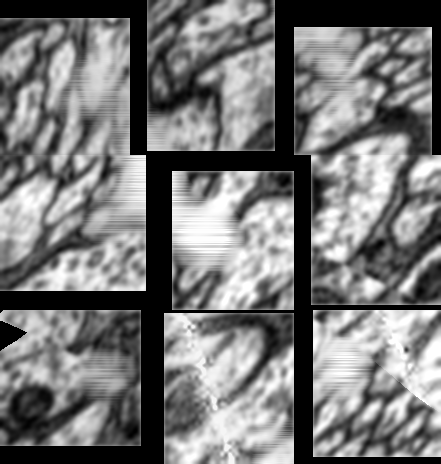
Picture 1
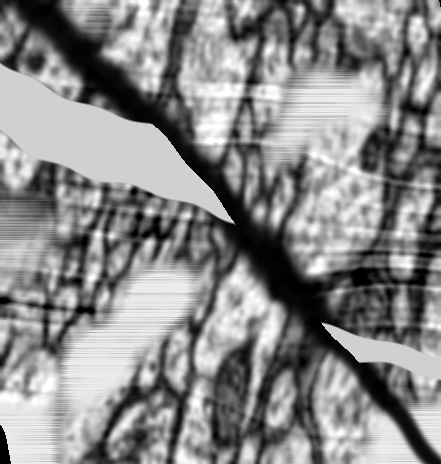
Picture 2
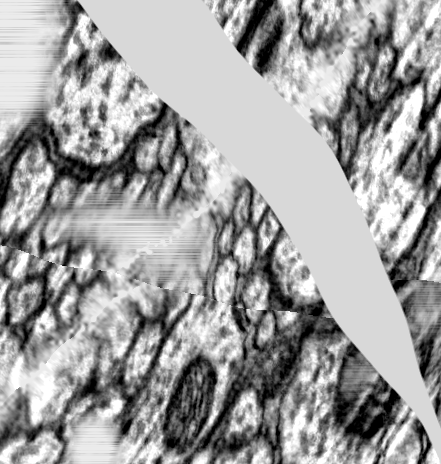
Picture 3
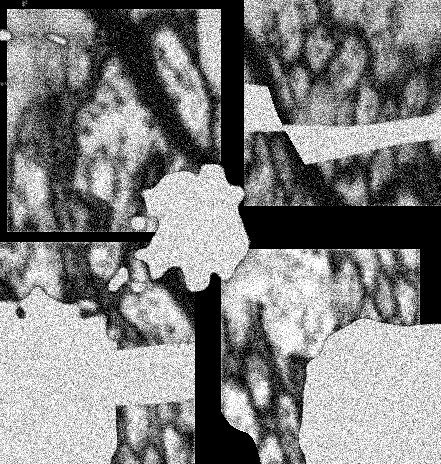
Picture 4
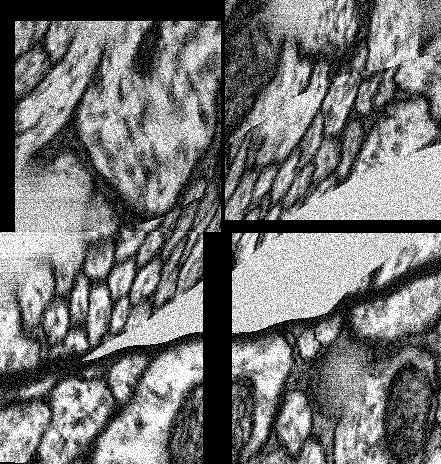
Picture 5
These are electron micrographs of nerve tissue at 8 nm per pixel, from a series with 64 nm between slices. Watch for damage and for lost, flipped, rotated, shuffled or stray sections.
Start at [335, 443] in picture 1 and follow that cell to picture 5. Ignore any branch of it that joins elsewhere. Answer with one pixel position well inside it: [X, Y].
[145, 285]

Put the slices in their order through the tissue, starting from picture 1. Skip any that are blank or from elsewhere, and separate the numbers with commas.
1, 2, 3, 4, 5

